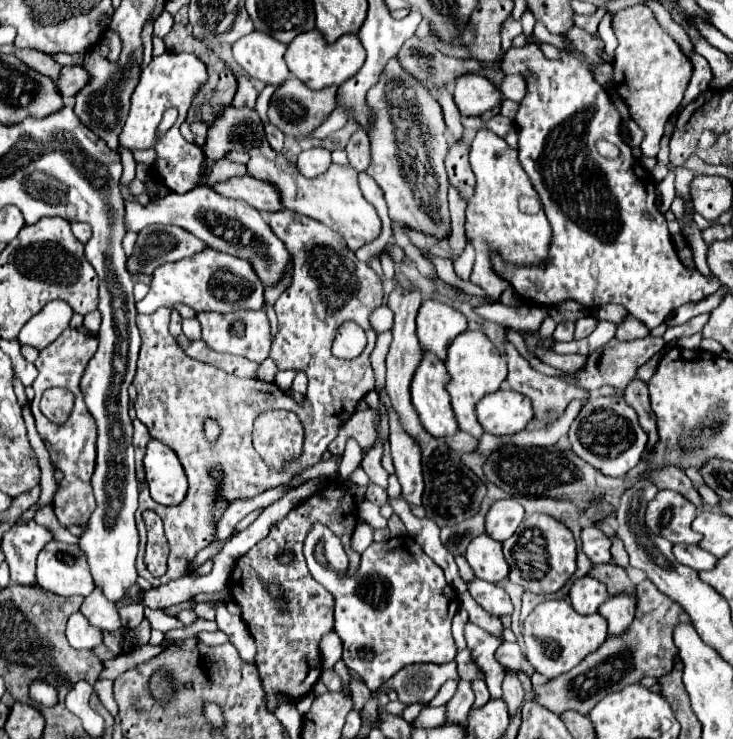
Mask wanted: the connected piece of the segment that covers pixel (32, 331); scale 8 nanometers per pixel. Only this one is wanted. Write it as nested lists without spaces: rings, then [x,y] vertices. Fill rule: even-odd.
[[[48,302],[42,312],[38,312],[18,334],[18,342],[24,346],[32,346],[36,350],[44,350],[48,344],[52,344],[70,324],[72,318],[70,306],[66,302]]]

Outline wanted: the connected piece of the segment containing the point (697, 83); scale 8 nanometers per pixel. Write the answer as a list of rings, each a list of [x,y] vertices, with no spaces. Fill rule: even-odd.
[[[692,54],[690,60],[694,64],[694,74],[692,74],[690,86],[688,86],[686,94],[684,94],[682,106],[690,104],[702,90],[706,90],[706,82],[712,80],[712,72],[710,72],[710,68],[706,68],[706,58],[702,58],[700,54]]]

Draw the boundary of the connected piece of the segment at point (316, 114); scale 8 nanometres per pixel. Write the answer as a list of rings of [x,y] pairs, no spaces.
[[[288,78],[282,86],[278,86],[278,90],[274,92],[274,96],[270,100],[268,120],[274,126],[278,126],[286,136],[292,136],[292,138],[306,136],[312,130],[316,130],[330,116],[330,112],[336,108],[334,98],[336,98],[336,86],[328,86],[322,90],[310,90],[298,78]]]

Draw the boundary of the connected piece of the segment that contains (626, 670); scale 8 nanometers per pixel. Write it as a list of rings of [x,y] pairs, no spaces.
[[[644,580],[638,584],[638,616],[626,634],[622,634],[622,638],[608,638],[596,652],[588,654],[578,666],[574,666],[574,670],[552,678],[542,686],[534,686],[534,700],[554,714],[562,714],[566,710],[588,714],[608,694],[636,684],[644,676],[658,678],[666,674],[678,654],[672,642],[672,628],[678,622],[690,622],[684,608],[664,596],[650,580]]]

